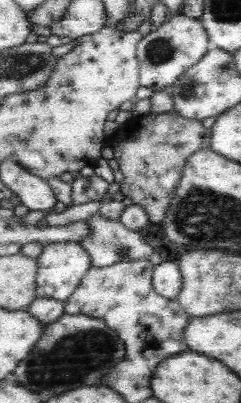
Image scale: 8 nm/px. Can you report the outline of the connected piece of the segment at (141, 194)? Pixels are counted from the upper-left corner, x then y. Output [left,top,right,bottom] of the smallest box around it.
[106,109,211,223]

